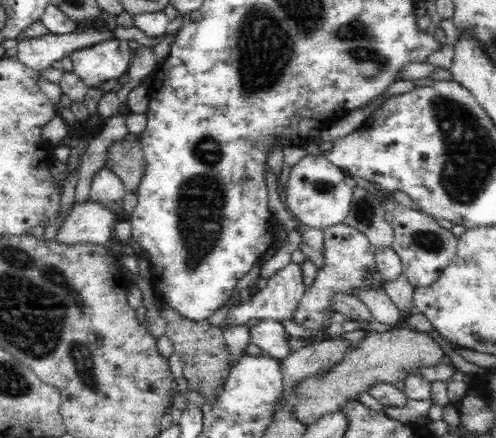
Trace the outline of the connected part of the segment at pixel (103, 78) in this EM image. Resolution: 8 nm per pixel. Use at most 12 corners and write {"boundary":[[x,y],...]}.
{"boundary":[[105,40],[71,54],[88,88],[126,74],[128,40]]}

